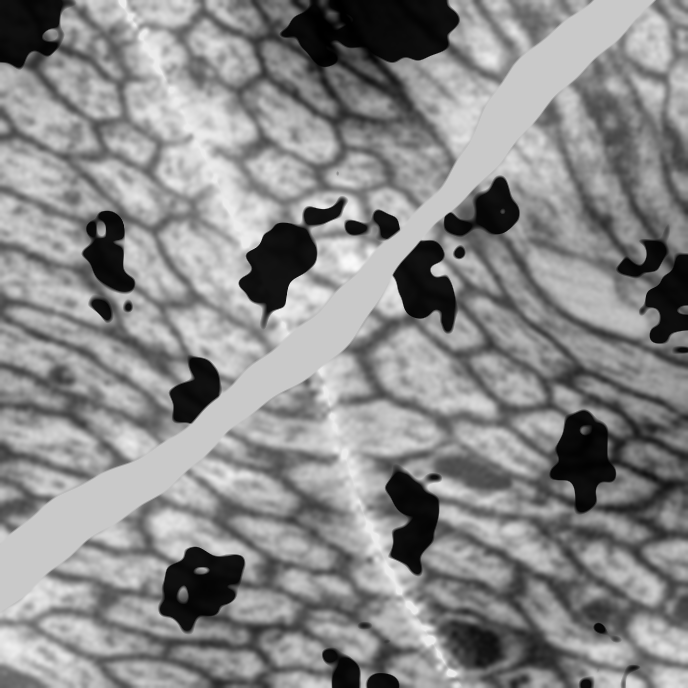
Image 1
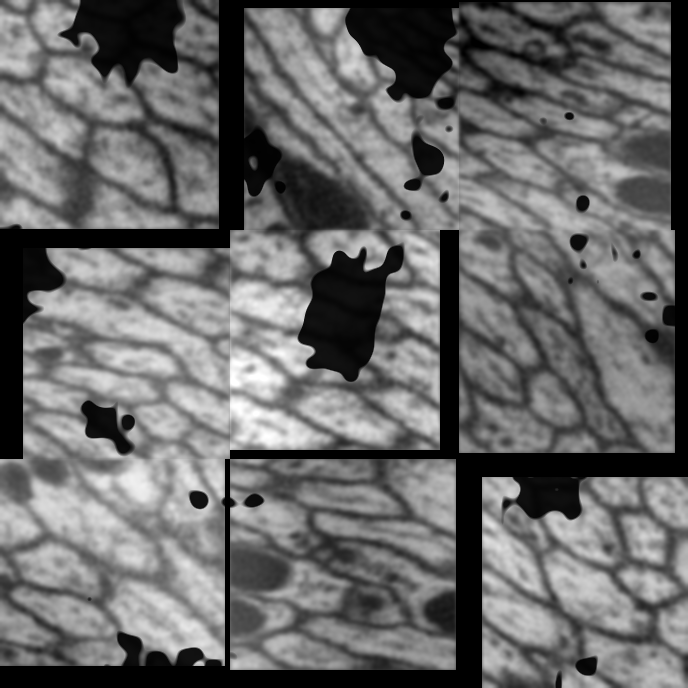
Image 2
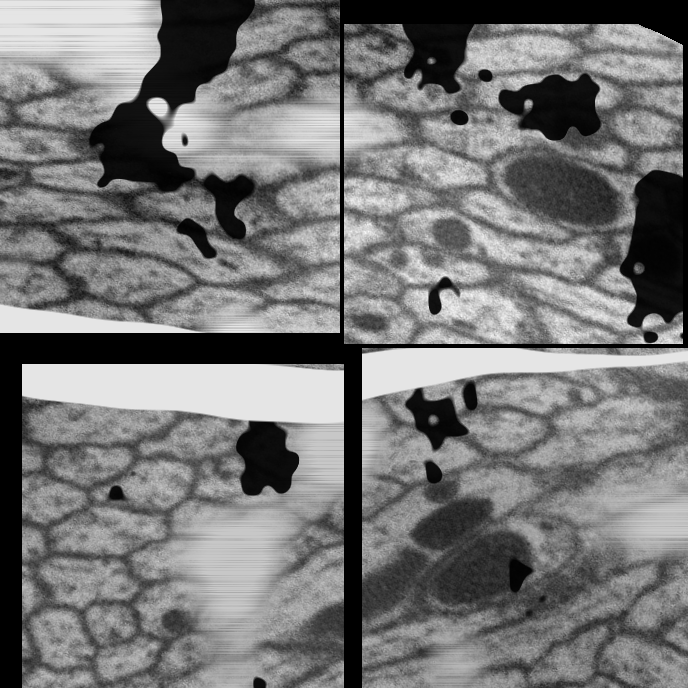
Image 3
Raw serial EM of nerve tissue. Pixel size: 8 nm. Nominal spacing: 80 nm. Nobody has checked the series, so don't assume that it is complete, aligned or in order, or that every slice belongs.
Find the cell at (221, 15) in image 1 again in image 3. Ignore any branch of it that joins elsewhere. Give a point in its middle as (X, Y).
(109, 625)

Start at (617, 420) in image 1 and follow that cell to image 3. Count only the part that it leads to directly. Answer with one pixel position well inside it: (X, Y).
(537, 392)

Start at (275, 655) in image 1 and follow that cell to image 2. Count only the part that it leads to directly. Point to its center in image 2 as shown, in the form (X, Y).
(121, 320)

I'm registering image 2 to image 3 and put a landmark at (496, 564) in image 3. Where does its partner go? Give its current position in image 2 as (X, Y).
(336, 225)

